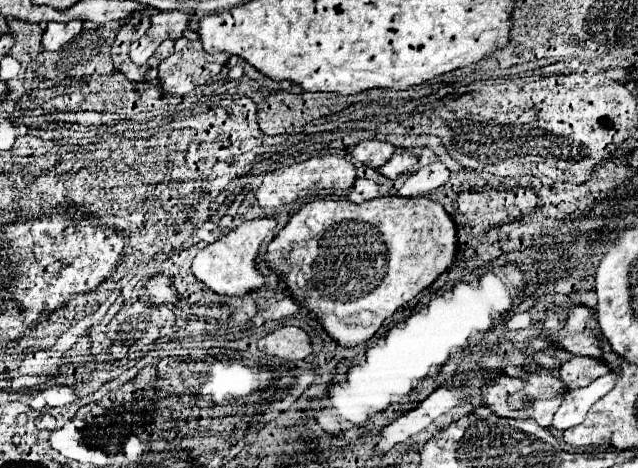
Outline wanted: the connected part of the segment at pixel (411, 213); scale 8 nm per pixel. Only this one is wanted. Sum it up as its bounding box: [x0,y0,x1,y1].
[265,196,457,348]

